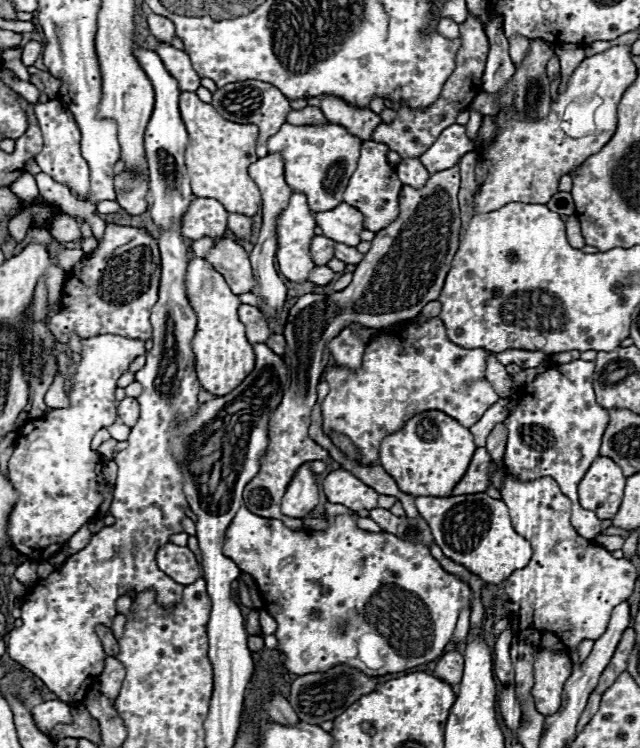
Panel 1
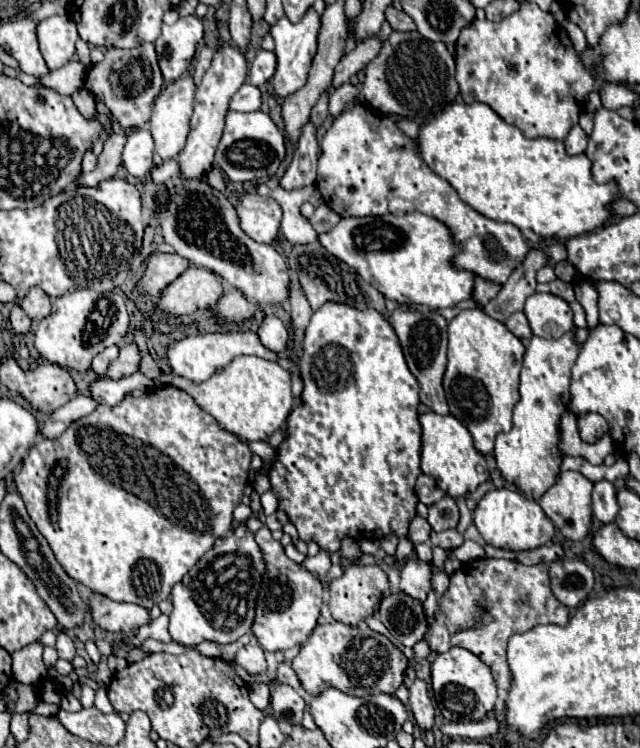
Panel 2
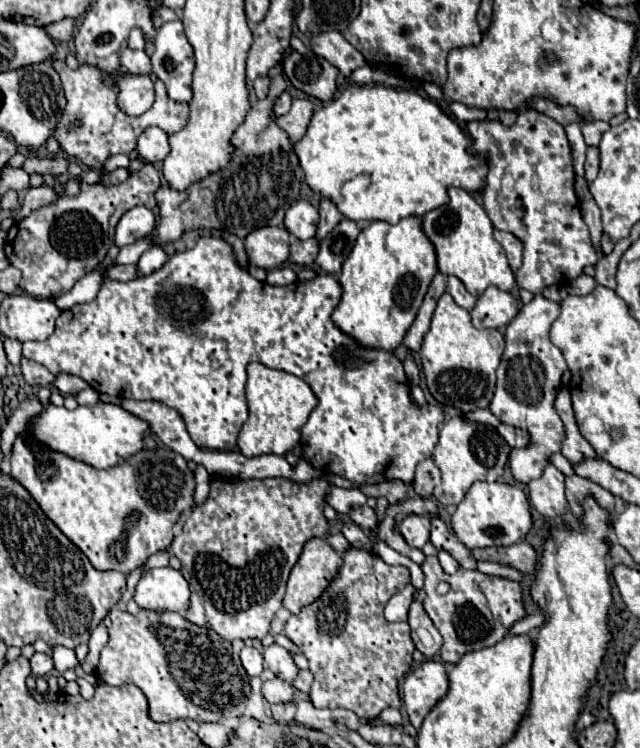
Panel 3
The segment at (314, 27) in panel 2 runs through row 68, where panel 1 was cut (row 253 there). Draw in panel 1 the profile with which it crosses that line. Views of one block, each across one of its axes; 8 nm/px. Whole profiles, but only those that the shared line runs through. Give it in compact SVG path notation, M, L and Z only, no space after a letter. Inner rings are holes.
M294 192L290 196L288 206L280 212L278 220L276 220L276 236L278 236L278 250L276 250L276 260L278 260L278 268L280 274L284 274L290 282L304 282L308 280L310 270L316 266L310 260L310 240L314 238L314 216L308 208L306 196L302 192Z

